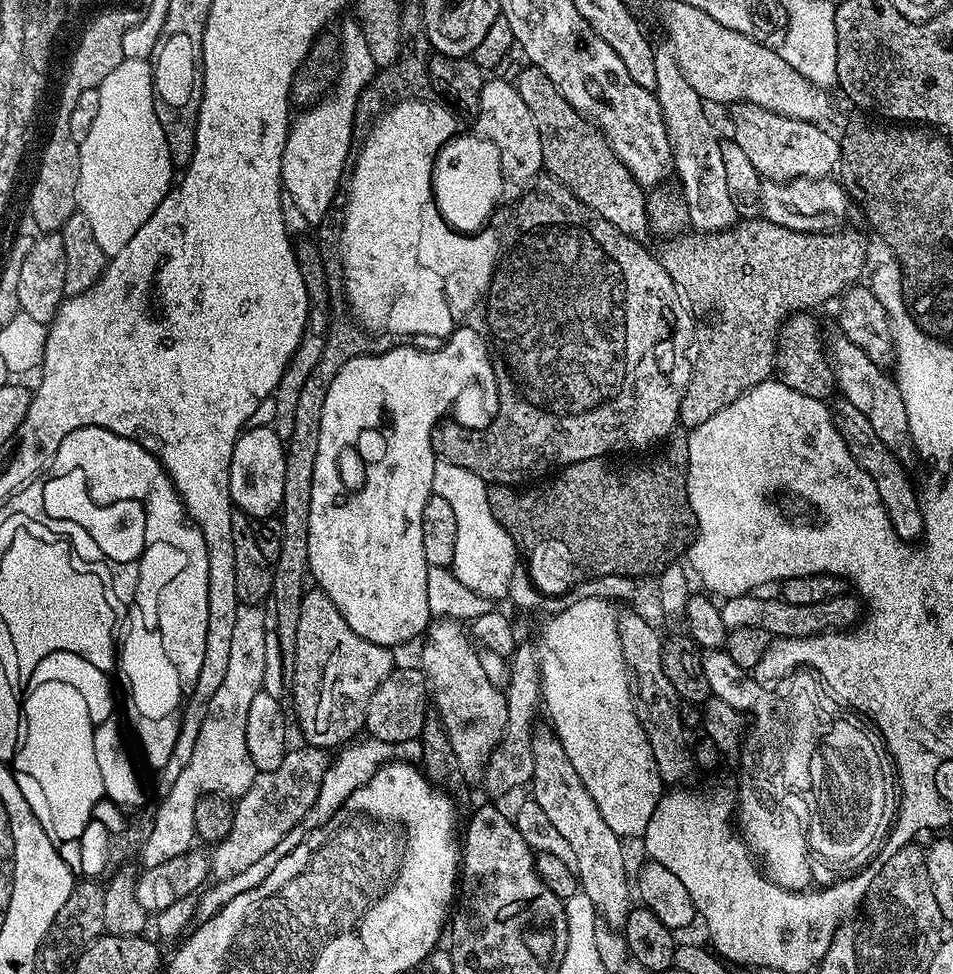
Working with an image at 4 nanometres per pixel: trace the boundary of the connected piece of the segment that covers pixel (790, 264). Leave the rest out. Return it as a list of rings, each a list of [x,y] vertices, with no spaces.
[[[744,218],[732,225],[724,232],[703,232],[693,231],[692,236],[689,234],[681,234],[675,238],[669,239],[668,244],[661,252],[658,252],[658,259],[666,270],[666,274],[670,274],[670,278],[674,282],[674,286],[683,296],[688,311],[692,313],[693,321],[696,325],[696,339],[694,341],[694,359],[692,362],[692,377],[688,383],[686,394],[680,403],[680,419],[681,425],[685,424],[685,429],[691,430],[702,426],[702,422],[706,422],[706,418],[714,418],[714,414],[718,414],[718,410],[722,410],[726,406],[734,403],[742,394],[746,394],[746,390],[750,390],[754,386],[758,386],[763,380],[769,379],[773,375],[776,366],[776,339],[780,337],[780,325],[784,323],[788,317],[796,312],[806,312],[816,310],[819,304],[824,304],[827,300],[835,301],[845,290],[853,287],[857,283],[856,280],[864,272],[864,263],[868,260],[868,248],[864,245],[864,236],[860,232],[844,232],[845,230],[833,230],[830,232],[799,232],[798,230],[790,230],[786,226],[778,226],[774,222],[763,218]]]

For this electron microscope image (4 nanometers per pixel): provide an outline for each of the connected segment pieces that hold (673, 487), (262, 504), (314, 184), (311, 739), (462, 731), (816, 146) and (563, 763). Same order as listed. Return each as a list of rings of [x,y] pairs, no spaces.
[[[673,434],[669,436],[663,447],[659,449],[659,452],[660,456],[646,461],[645,464],[636,464],[633,468],[615,468],[611,464],[613,461],[608,458],[586,458],[582,462],[566,465],[565,468],[559,469],[551,478],[545,479],[535,486],[519,488],[510,484],[488,484],[490,510],[494,510],[494,518],[498,518],[500,525],[508,531],[510,538],[516,543],[517,549],[523,556],[523,567],[527,568],[532,584],[542,594],[547,596],[564,596],[572,591],[572,588],[578,586],[579,583],[586,582],[588,579],[604,578],[606,575],[651,577],[667,567],[668,564],[679,561],[687,553],[688,548],[692,545],[692,541],[696,538],[696,515],[692,512],[690,498],[688,497],[687,435]]]
[[[270,426],[251,428],[245,427],[240,437],[236,440],[234,454],[230,458],[230,482],[232,483],[232,498],[235,507],[249,518],[268,518],[279,513],[282,502],[282,482],[286,474],[286,462],[284,461],[284,448],[280,435]]]
[[[353,26],[353,28],[344,28],[342,30],[339,29],[338,35],[340,37],[340,45],[342,46],[342,54],[344,55],[342,70],[340,71],[340,79],[337,80],[335,88],[333,88],[332,91],[320,101],[320,103],[305,107],[303,111],[301,111],[304,113],[302,113],[297,120],[295,117],[295,119],[291,121],[290,127],[288,129],[288,137],[286,138],[286,150],[282,150],[282,174],[280,175],[280,182],[283,191],[286,193],[290,204],[290,199],[292,199],[292,204],[294,207],[296,207],[297,214],[300,215],[302,219],[309,220],[309,222],[312,223],[312,226],[319,225],[324,215],[330,210],[332,206],[332,200],[335,198],[336,192],[340,190],[340,179],[343,176],[344,168],[347,167],[349,163],[350,153],[354,148],[354,140],[352,142],[352,127],[355,126],[356,128],[358,124],[358,105],[360,103],[360,97],[364,95],[364,89],[371,84],[373,76],[375,76],[378,71],[378,67],[374,62],[374,58],[370,56],[369,43],[366,42],[366,37],[359,26]]]
[[[319,590],[305,591],[302,598],[302,614],[298,618],[298,634],[296,635],[296,661],[290,670],[290,696],[296,703],[296,720],[304,731],[304,740],[309,745],[325,750],[344,746],[353,739],[356,731],[364,728],[366,706],[378,690],[378,686],[392,673],[394,661],[393,649],[383,648],[380,644],[366,642],[350,626],[346,626],[346,618],[330,602],[330,598]]]
[[[433,619],[429,623],[428,631],[422,637],[422,643],[424,645],[420,648],[418,664],[425,678],[428,679],[430,700],[434,705],[434,711],[442,718],[444,729],[450,738],[450,746],[454,746],[454,754],[458,758],[460,767],[465,773],[472,774],[475,768],[476,771],[483,769],[484,763],[492,756],[493,750],[504,736],[507,695],[501,689],[496,688],[494,682],[486,678],[486,673],[482,670],[482,663],[479,661],[478,651],[470,643],[469,633],[461,621]]]
[[[737,102],[731,105],[732,128],[734,139],[738,146],[750,158],[754,170],[760,172],[761,177],[768,178],[773,172],[776,178],[820,178],[837,167],[840,158],[838,140],[833,136],[820,136],[812,140],[811,123],[802,120],[787,120],[774,118],[773,113],[758,104]]]
[[[544,726],[533,732],[532,741],[534,774],[530,785],[531,799],[542,806],[542,811],[546,813],[546,818],[550,818],[554,830],[558,830],[558,834],[570,842],[574,858],[578,858],[578,866],[574,871],[582,896],[596,907],[598,916],[609,927],[623,929],[634,904],[634,892],[631,887],[628,889],[628,864],[624,861],[621,837],[616,836],[614,830],[606,826],[606,822],[602,822],[602,814],[598,814],[594,798],[590,798],[586,786],[582,786],[582,778],[578,778],[574,762],[566,758],[566,750],[551,727]]]

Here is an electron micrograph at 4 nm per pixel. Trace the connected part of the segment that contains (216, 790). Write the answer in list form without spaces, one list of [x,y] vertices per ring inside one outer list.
[[[240,604],[236,609],[230,663],[226,665],[222,686],[218,686],[218,690],[214,690],[214,698],[210,698],[206,718],[202,718],[202,730],[198,730],[194,754],[190,754],[186,770],[182,770],[178,782],[174,782],[170,794],[159,801],[154,830],[138,855],[140,860],[144,859],[144,868],[170,862],[170,858],[178,858],[193,847],[192,840],[196,836],[194,806],[200,796],[215,794],[239,798],[254,782],[257,771],[250,758],[250,750],[246,750],[246,714],[250,714],[254,694],[263,689],[265,641],[270,629],[267,623],[264,624],[264,616],[266,620],[265,609],[255,604]]]

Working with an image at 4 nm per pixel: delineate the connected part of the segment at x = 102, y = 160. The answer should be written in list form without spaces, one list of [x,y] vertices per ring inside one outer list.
[[[123,60],[110,74],[106,74],[104,83],[98,89],[100,97],[96,100],[96,117],[92,120],[92,125],[88,128],[84,140],[79,141],[80,146],[80,173],[78,174],[78,186],[76,187],[76,203],[78,211],[86,214],[90,218],[90,230],[96,236],[98,246],[102,246],[105,254],[115,254],[120,251],[120,245],[128,241],[128,237],[136,233],[137,228],[141,228],[144,221],[152,217],[152,212],[158,210],[160,197],[165,196],[170,190],[168,184],[168,168],[170,169],[170,153],[168,151],[168,135],[163,132],[160,119],[154,115],[154,89],[152,87],[152,65],[147,60]]]

